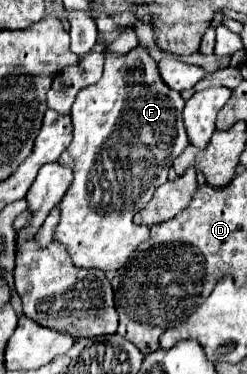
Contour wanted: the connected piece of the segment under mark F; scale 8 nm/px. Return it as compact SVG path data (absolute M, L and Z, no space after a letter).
M137 45L123 55L109 49L105 51L103 77L97 83L83 87L75 99L71 109L73 139L59 159L61 165L73 169L75 179L59 205L61 221L53 239L67 247L75 265L117 271L129 261L135 249L149 239L149 227L137 225L133 215L143 209L151 201L155 189L167 181L167 171L173 159L187 147L189 139L181 117L183 105L185 101L181 95L161 79L157 61L145 45Z

